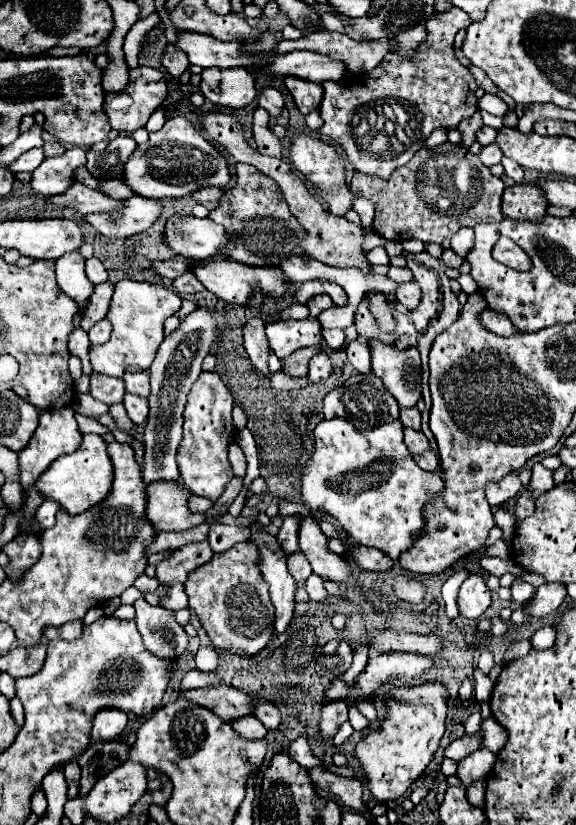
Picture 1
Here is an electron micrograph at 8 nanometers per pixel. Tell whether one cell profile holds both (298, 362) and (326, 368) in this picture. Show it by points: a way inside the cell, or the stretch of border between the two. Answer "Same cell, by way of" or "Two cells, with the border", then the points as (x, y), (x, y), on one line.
Two cells, with the border (307, 376), (309, 372), (308, 362), (311, 361), (312, 356), (315, 353), (319, 353), (320, 350), (325, 350), (326, 348)

